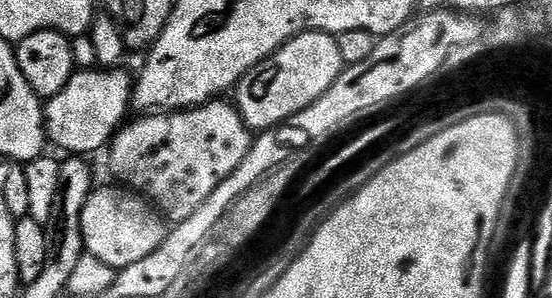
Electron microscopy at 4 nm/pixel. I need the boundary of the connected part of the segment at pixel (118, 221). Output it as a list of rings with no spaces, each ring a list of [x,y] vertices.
[[[113,186],[94,189],[81,219],[86,251],[118,271],[127,268],[127,264],[135,264],[135,260],[143,260],[143,256],[151,256],[163,244],[167,222],[146,199],[128,188]]]

